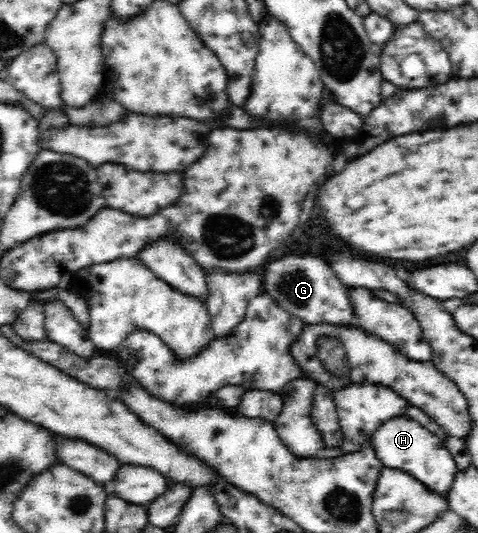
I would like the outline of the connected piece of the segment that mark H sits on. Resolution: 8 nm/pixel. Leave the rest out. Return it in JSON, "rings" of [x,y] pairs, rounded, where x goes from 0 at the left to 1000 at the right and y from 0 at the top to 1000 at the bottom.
{"rings":[[[831,780],[797,795],[778,816],[776,833],[785,856],[801,876],[839,882],[877,901],[904,925],[937,940],[958,876],[946,850],[921,820],[906,816],[889,799],[856,784]]]}

